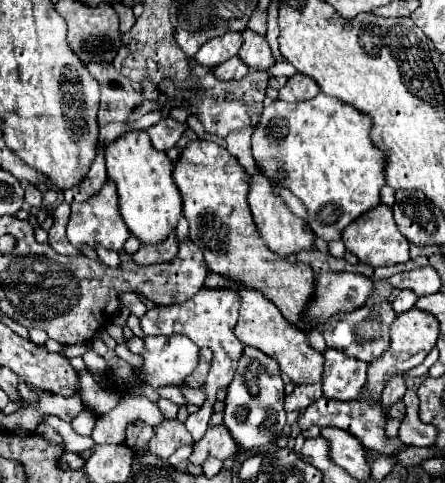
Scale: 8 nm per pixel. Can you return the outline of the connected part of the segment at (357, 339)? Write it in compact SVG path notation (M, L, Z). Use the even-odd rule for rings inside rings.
M386 301L376 305L364 305L350 313L338 313L326 319L324 339L326 343L330 343L330 337L334 339L336 321L346 321L350 325L354 339L348 347L342 347L342 351L350 357L372 363L390 347L390 325L394 323L394 319L396 313L392 305Z

